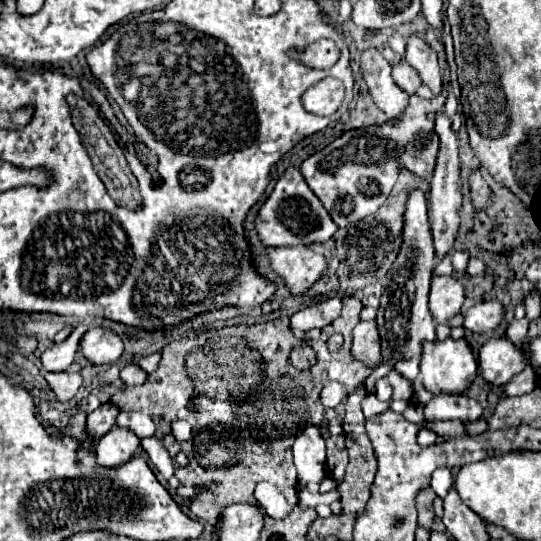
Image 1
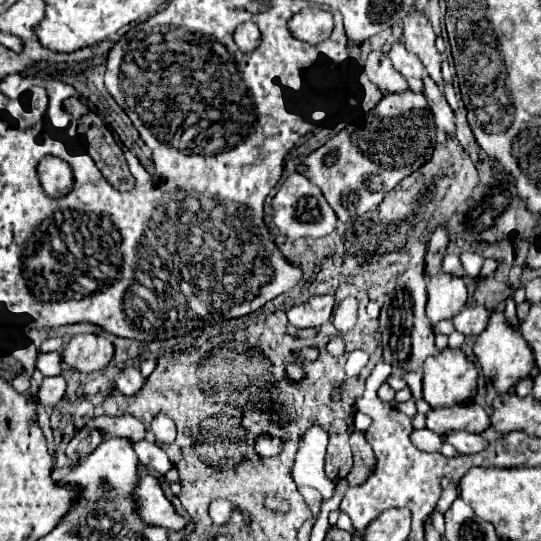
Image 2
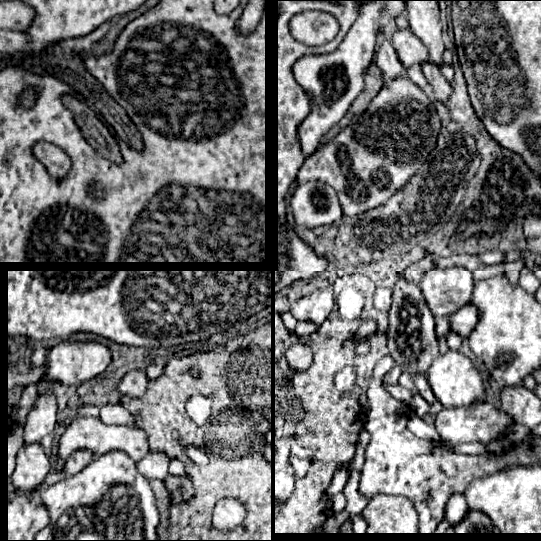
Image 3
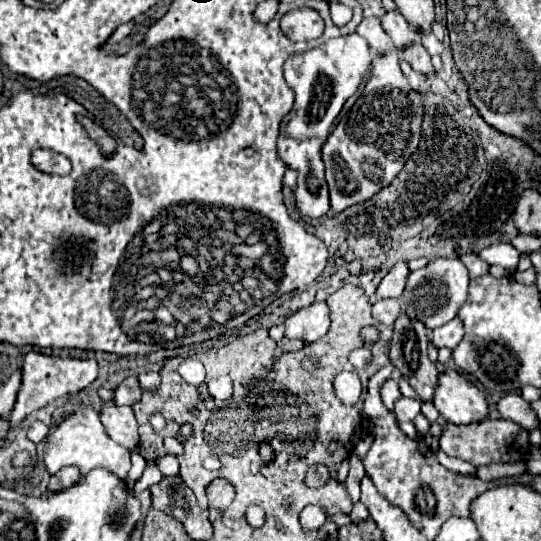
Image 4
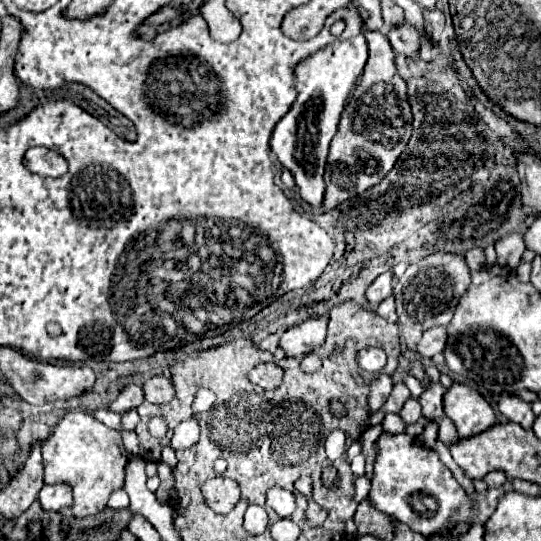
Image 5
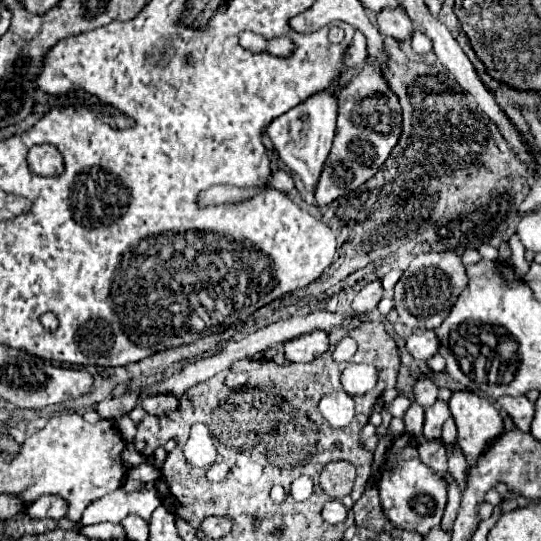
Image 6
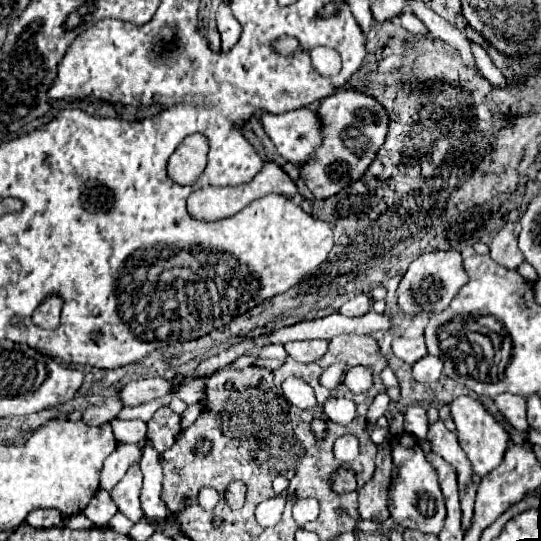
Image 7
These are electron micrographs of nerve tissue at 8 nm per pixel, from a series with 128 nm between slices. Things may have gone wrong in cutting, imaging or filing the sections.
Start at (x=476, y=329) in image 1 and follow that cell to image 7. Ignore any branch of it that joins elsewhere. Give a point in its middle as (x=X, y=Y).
(x=408, y=350)

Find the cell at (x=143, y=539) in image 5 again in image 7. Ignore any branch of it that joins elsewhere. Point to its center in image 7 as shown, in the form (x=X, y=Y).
(x=126, y=494)

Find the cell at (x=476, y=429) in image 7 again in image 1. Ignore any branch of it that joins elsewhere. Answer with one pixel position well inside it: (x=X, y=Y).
(x=448, y=367)

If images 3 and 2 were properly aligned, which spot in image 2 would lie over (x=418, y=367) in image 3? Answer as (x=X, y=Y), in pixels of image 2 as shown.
(x=414, y=376)

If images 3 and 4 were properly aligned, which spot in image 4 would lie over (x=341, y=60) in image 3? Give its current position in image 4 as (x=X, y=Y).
(x=334, y=60)

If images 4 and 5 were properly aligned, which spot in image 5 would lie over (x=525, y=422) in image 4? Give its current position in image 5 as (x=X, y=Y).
(x=525, y=422)

